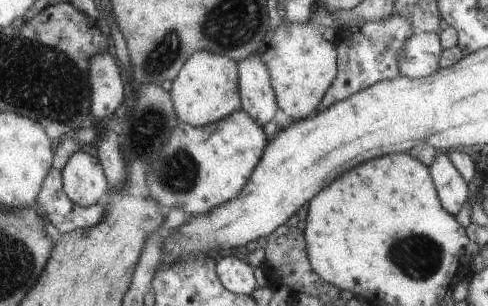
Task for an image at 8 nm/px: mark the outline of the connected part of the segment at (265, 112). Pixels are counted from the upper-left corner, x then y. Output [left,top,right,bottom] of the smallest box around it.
[238,52,281,128]

